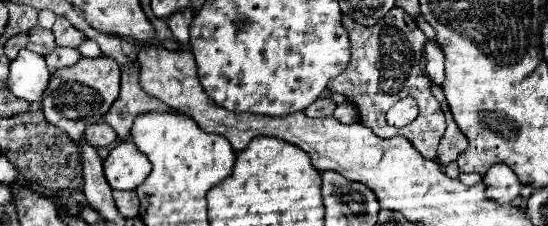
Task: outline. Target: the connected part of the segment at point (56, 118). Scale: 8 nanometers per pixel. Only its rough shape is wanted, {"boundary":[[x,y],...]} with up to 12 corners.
{"boundary":[[110,57],[52,73],[42,113],[80,149],[120,91]]}

